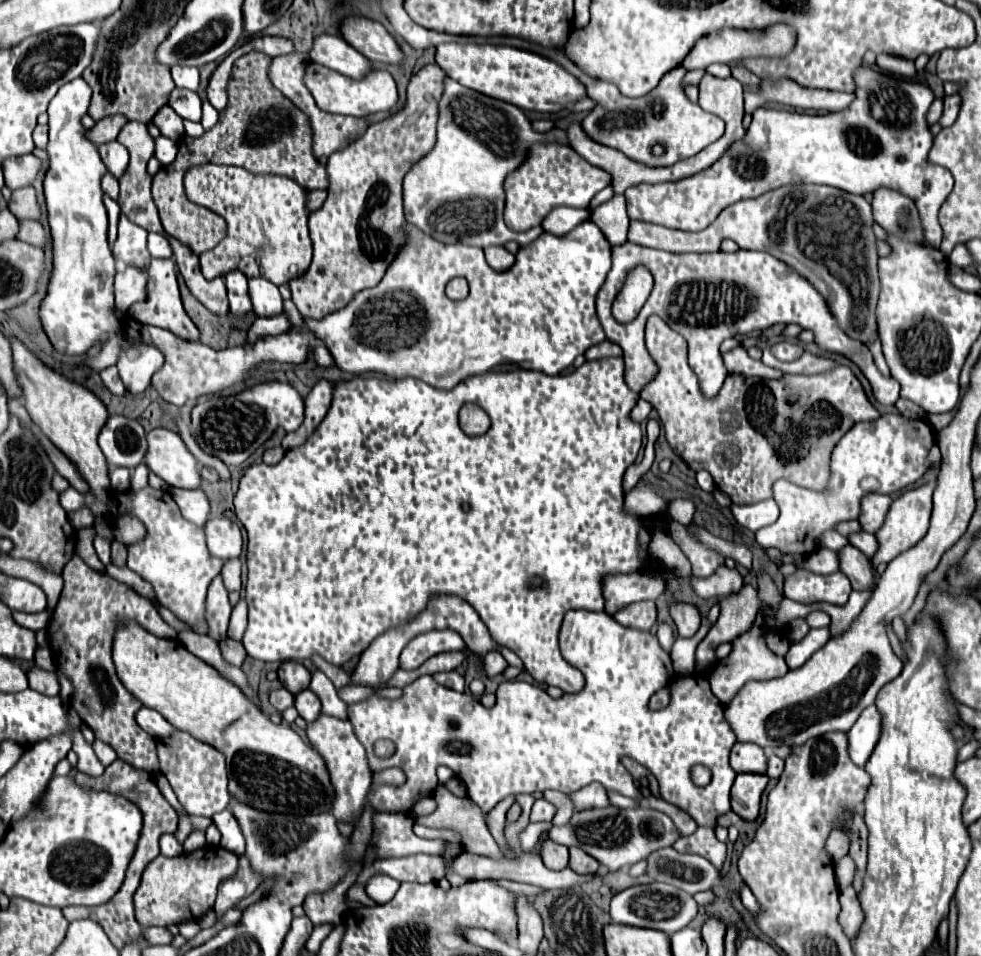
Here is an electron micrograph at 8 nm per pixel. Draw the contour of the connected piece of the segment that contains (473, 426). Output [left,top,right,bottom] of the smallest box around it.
[459,408,491,436]

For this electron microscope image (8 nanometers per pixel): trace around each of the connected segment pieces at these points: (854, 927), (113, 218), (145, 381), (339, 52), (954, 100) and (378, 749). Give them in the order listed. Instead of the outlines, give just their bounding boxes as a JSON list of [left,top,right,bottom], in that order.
[[839,886,863,940],[103,196,119,244],[117,332,163,394],[309,34,371,78],[939,94,961,128],[375,740,395,758]]

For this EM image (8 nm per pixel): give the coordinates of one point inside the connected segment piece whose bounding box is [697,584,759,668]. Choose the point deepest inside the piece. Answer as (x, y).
(738, 610)

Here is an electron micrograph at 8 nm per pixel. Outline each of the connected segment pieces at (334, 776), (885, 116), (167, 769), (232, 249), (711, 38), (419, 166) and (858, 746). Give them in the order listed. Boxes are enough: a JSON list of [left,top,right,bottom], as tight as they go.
[[307,714,371,820],[625,66,953,246],[157,730,229,816],[183,164,311,286],[683,24,797,70],[403,80,567,248],[847,704,881,766]]

